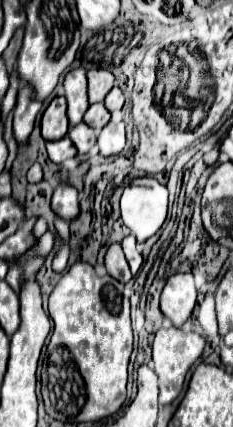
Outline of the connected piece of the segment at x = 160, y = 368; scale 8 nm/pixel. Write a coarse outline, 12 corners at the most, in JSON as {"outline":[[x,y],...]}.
{"outline":[[160,328],[154,372],[160,404],[182,392],[204,338],[178,328]]}

